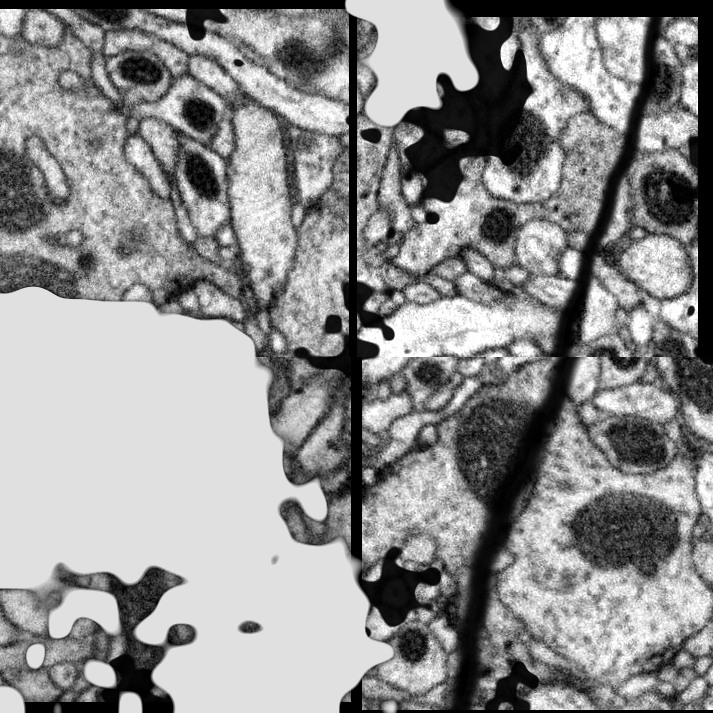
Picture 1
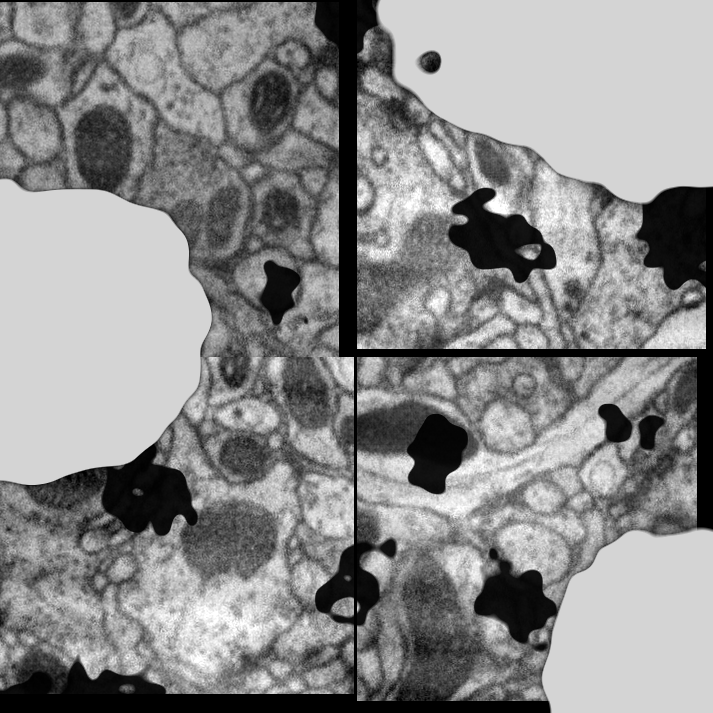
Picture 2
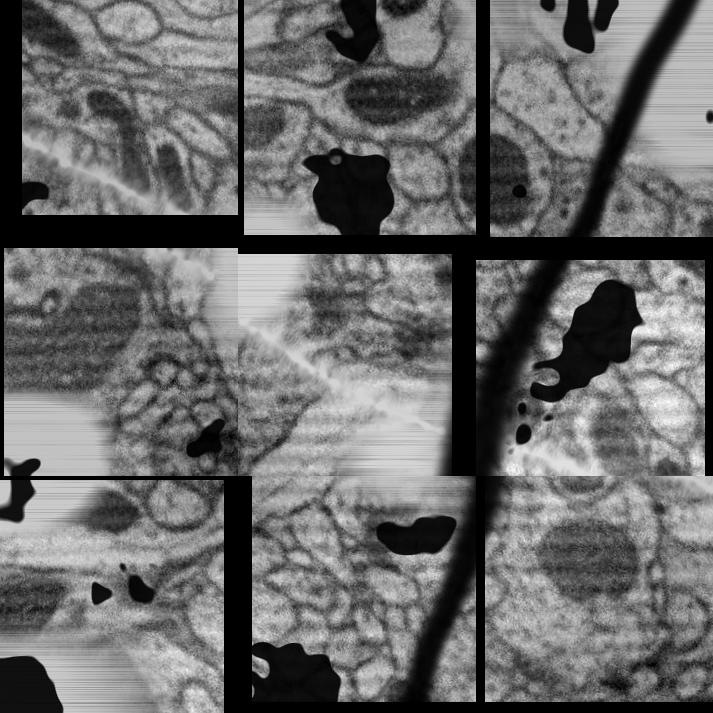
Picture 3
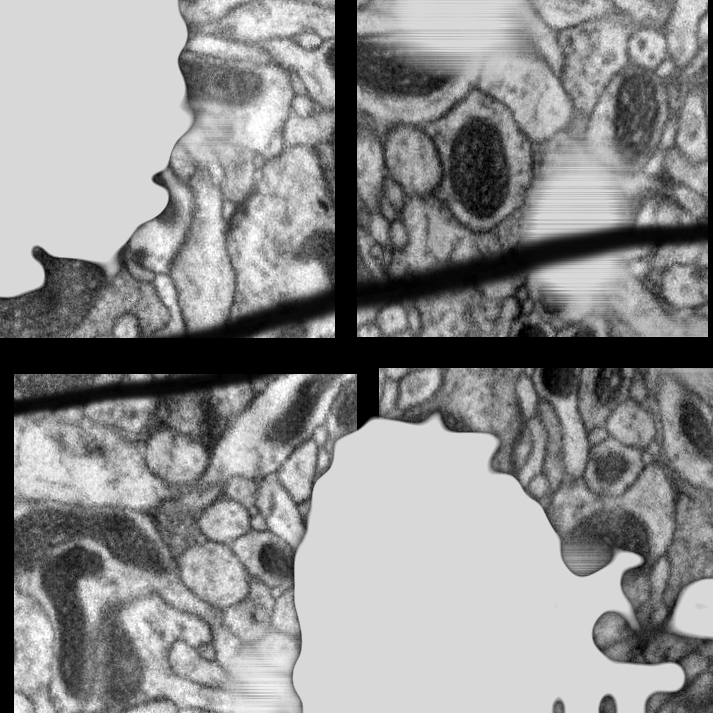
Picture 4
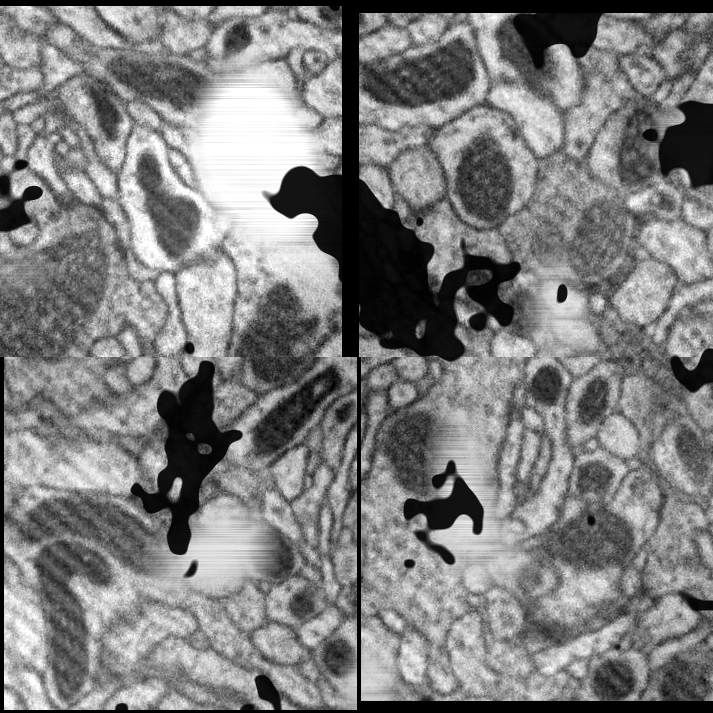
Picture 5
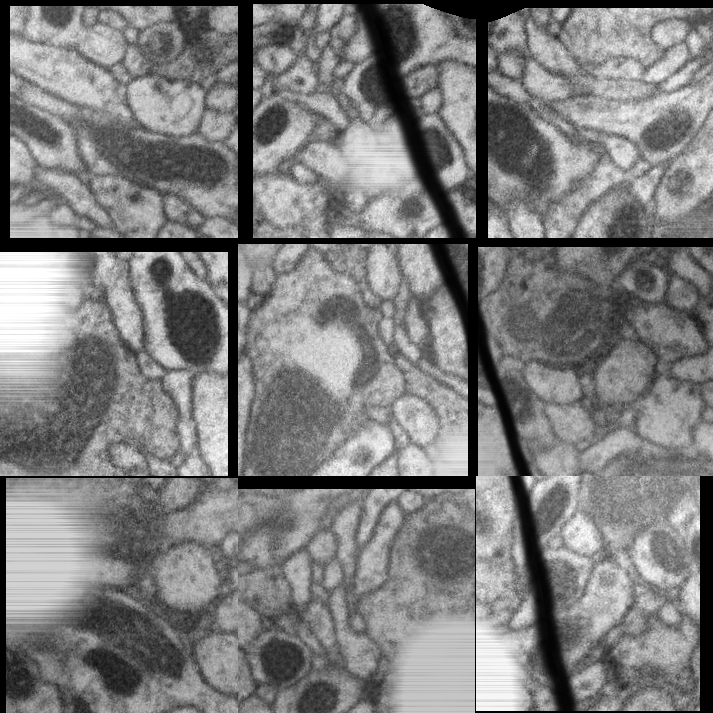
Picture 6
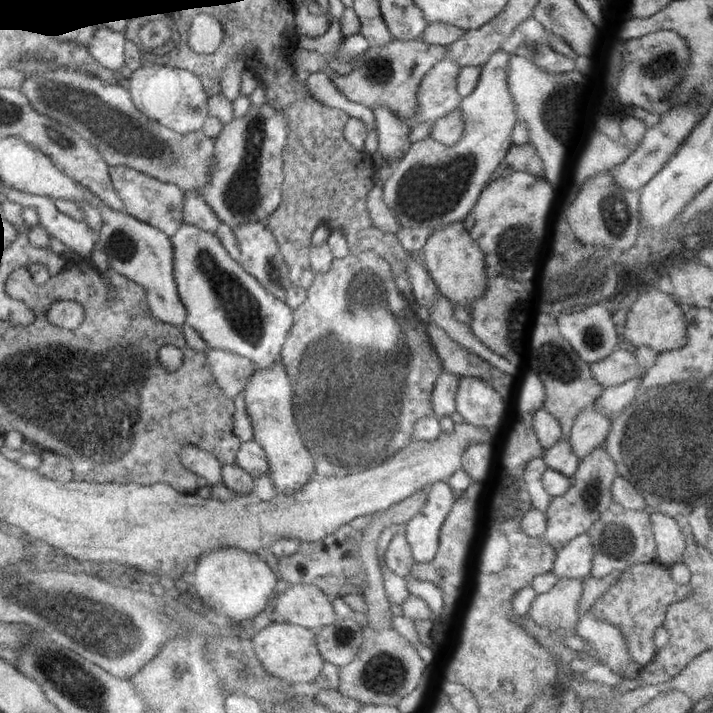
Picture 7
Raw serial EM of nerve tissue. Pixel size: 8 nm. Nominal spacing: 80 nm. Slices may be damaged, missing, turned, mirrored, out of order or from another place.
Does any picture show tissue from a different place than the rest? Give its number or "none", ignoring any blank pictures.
none

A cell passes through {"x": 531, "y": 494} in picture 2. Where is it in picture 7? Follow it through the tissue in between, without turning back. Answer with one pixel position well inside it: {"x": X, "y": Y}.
{"x": 305, "y": 606}

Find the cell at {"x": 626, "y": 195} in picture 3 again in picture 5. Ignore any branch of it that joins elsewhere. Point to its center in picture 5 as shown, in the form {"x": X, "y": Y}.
{"x": 683, "y": 248}

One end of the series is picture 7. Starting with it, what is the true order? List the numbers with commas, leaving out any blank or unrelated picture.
7, 6, 5, 4, 3, 2, 1

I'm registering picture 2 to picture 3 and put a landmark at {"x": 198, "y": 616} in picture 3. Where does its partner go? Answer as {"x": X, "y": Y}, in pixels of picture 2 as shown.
{"x": 514, "y": 545}

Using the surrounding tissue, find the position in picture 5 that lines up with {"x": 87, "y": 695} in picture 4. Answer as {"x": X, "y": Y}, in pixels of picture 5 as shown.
{"x": 79, "y": 684}

